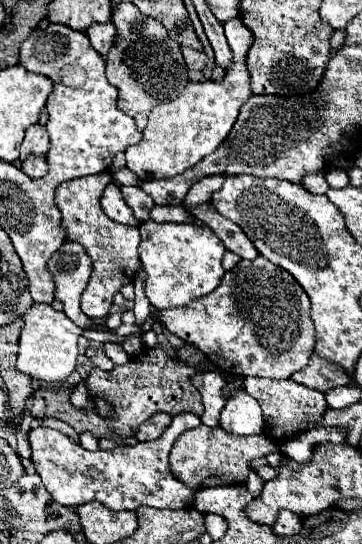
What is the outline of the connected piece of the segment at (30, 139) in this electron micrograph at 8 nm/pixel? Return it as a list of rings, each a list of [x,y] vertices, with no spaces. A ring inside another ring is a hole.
[[[34,124],[26,130],[24,142],[20,146],[20,160],[24,160],[28,154],[46,156],[48,148],[50,148],[50,140],[48,140],[48,134],[46,134],[46,128],[42,124]]]

